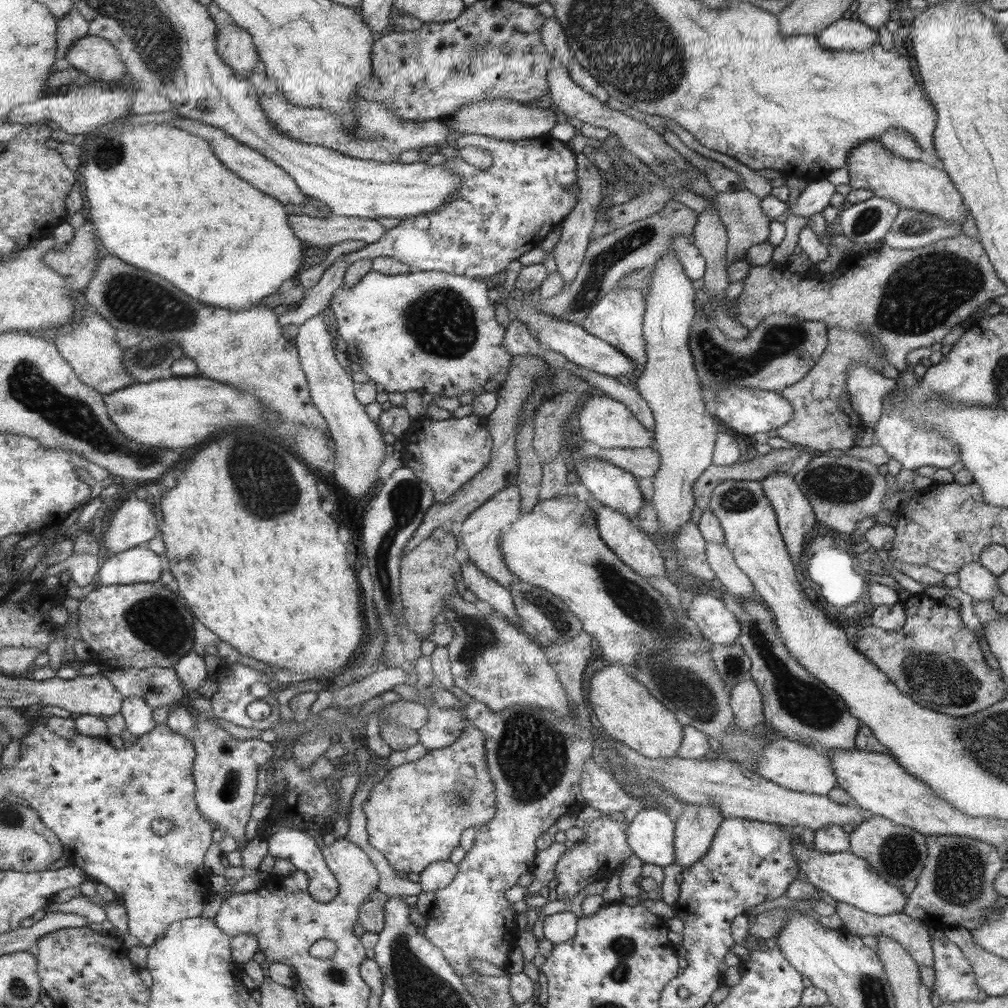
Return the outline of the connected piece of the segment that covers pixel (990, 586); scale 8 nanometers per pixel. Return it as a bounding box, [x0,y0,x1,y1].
[955,562,999,600]

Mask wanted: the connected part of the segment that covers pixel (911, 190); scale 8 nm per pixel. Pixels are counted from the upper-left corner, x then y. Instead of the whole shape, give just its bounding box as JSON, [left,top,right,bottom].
[845,140,965,226]

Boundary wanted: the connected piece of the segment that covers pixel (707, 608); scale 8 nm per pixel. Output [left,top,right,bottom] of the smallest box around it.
[685,593,739,645]

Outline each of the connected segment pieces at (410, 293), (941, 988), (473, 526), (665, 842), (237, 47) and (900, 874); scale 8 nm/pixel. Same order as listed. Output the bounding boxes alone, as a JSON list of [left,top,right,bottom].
[[328,271,510,398],[929,936,988,1005],[457,483,520,588],[626,808,673,866],[214,22,257,78],[848,815,926,886]]

